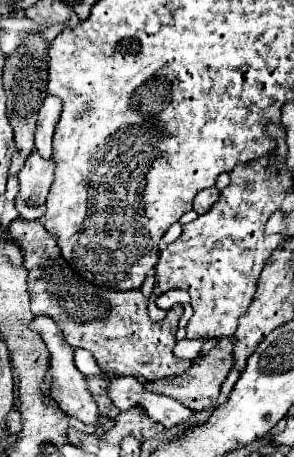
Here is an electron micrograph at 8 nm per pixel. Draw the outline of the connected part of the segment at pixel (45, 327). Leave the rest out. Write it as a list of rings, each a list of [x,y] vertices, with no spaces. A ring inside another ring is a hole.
[[[35,316],[35,320],[31,322],[31,330],[39,332],[43,342],[47,344],[47,350],[51,354],[51,376],[53,376],[53,382],[51,382],[51,388],[49,388],[49,394],[51,398],[59,404],[59,408],[69,414],[71,418],[83,422],[85,426],[95,426],[95,436],[103,436],[105,430],[99,426],[99,420],[101,420],[101,414],[99,414],[99,408],[93,400],[93,396],[89,394],[89,388],[87,388],[87,380],[85,376],[77,370],[77,366],[73,364],[73,348],[67,346],[67,340],[63,338],[61,330],[57,328],[57,324],[47,318],[47,316]]]

